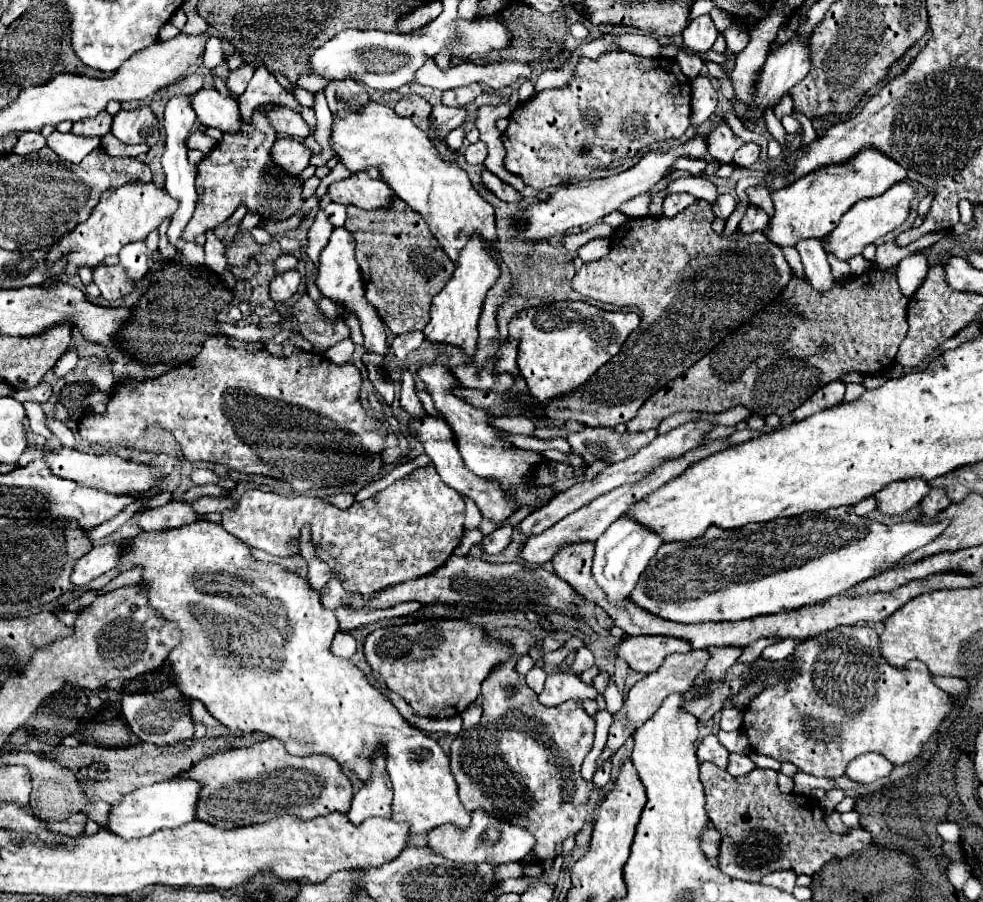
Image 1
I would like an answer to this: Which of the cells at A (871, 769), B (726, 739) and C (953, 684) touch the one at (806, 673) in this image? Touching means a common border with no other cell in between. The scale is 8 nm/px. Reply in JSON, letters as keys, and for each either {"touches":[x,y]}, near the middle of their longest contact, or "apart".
{"A":{"touches":[868,752]},"B":{"touches":[747,738]},"C":{"touches":[938,686]}}

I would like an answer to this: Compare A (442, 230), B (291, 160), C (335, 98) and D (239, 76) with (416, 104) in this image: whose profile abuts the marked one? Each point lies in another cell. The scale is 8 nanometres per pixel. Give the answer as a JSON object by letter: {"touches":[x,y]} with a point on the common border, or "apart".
{"A":{"touches":[404,115]},"B":"apart","C":"apart","D":"apart"}

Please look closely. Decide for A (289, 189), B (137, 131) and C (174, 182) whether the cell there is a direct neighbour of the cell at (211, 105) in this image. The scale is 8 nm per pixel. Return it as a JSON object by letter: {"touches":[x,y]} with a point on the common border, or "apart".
{"A":{"touches":[236,132]},"B":"apart","C":{"touches":[194,107]}}

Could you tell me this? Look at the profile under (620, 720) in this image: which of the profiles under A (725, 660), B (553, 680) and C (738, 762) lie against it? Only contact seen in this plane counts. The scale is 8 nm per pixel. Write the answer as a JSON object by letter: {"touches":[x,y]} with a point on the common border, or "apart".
{"A":{"touches":[705,666]},"B":"apart","C":"apart"}

